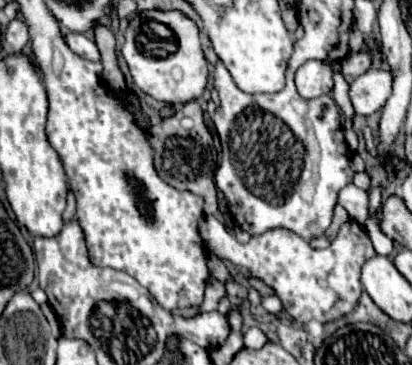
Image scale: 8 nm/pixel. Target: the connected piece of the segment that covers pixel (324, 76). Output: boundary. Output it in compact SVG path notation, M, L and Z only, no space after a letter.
M310 60L296 70L296 88L302 98L318 98L332 90L332 68L328 62Z

